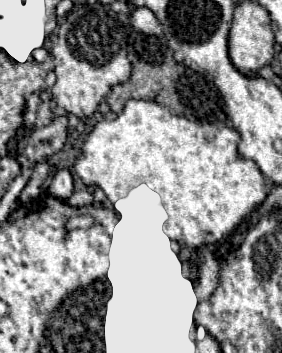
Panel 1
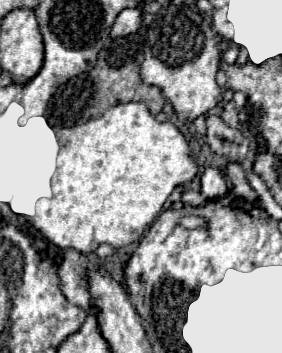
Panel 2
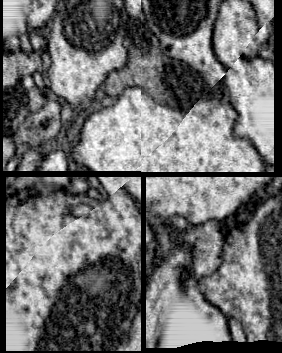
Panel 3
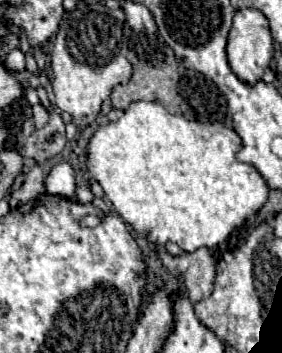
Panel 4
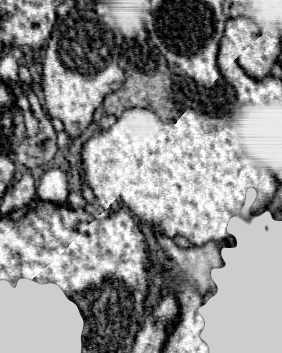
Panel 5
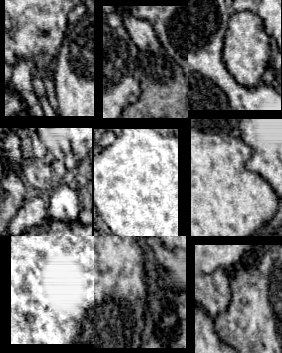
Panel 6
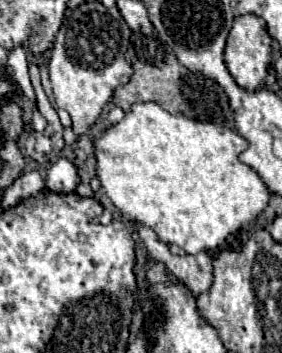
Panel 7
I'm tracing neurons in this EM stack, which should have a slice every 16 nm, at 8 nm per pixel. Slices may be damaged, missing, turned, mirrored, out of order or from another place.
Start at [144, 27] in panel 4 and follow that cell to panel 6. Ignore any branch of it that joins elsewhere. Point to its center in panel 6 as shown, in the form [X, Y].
[145, 38]

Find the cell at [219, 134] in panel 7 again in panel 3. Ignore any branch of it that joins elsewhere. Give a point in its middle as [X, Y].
[167, 154]

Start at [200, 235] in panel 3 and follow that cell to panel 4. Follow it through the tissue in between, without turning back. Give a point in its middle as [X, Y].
[198, 270]

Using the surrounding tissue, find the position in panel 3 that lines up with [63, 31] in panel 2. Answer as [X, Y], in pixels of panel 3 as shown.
[193, 17]

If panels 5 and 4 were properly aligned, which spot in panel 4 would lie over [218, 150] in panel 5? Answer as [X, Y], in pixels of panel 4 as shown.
[210, 157]

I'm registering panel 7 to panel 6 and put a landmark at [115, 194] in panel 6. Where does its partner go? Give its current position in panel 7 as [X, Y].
[120, 170]

